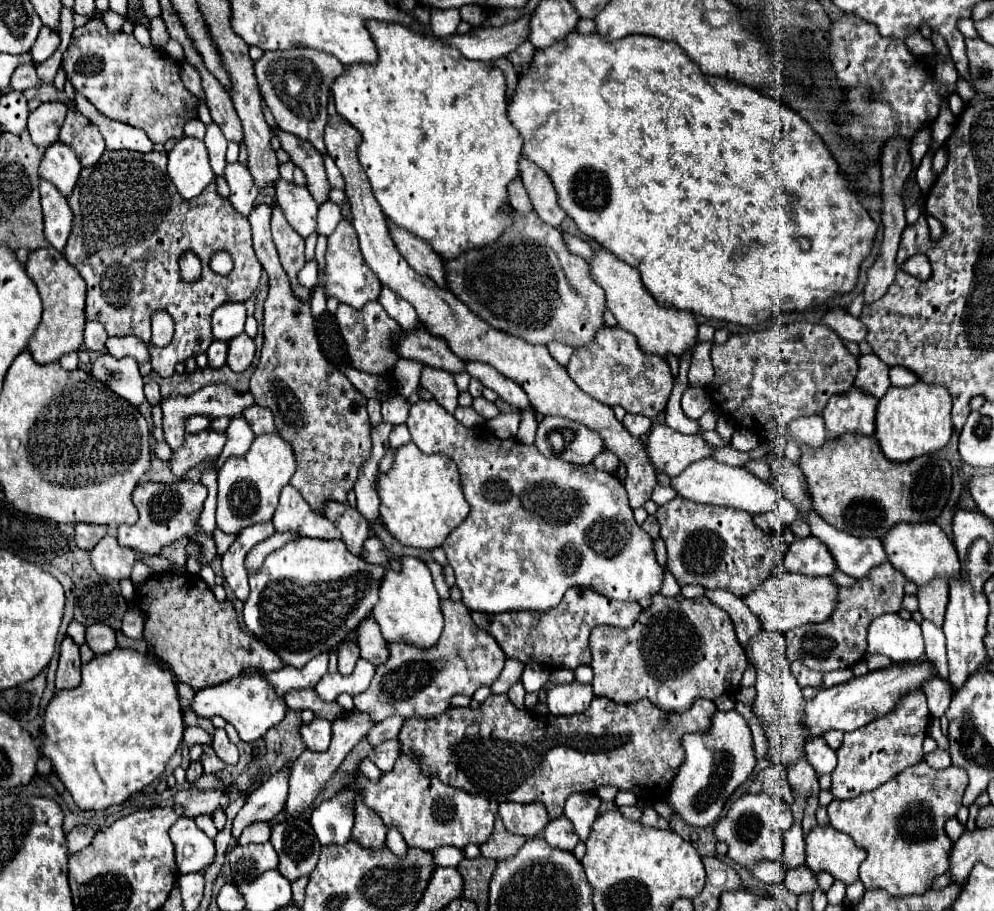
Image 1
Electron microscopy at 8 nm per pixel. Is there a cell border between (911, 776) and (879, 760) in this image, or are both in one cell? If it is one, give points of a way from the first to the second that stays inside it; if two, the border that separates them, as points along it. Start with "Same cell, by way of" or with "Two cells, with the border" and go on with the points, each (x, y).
Two cells, with the border (884, 785), (888, 781), (894, 780), (894, 777), (897, 777), (898, 773), (901, 773), (906, 767), (923, 761)

